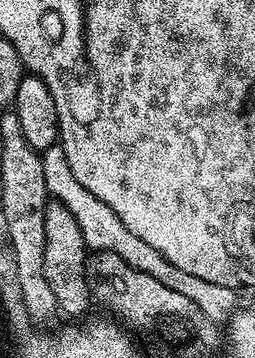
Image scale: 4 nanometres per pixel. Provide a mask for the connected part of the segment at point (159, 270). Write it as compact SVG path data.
M58 146L47 148L42 157L49 197L66 206L70 214L74 214L74 222L78 222L78 230L82 230L85 245L93 253L116 254L118 258L122 258L122 262L126 262L134 270L142 270L142 274L150 274L150 278L158 278L162 286L170 286L170 290L178 294L186 294L186 298L190 298L190 302L194 302L194 306L198 306L198 310L202 310L202 314L213 325L223 325L236 311L237 289L218 286L218 282L205 282L203 278L194 278L194 274L185 274L183 270L178 270L178 266L174 266L174 262L158 254L154 246L149 246L147 242L142 242L142 238L130 234L130 230L122 226L122 218L118 218L118 214L114 214L114 210L110 210L110 206L102 202L102 198L94 198L94 194L90 194L90 190L86 190L86 186L82 186L82 182L78 182L74 174L70 174L66 154Z

